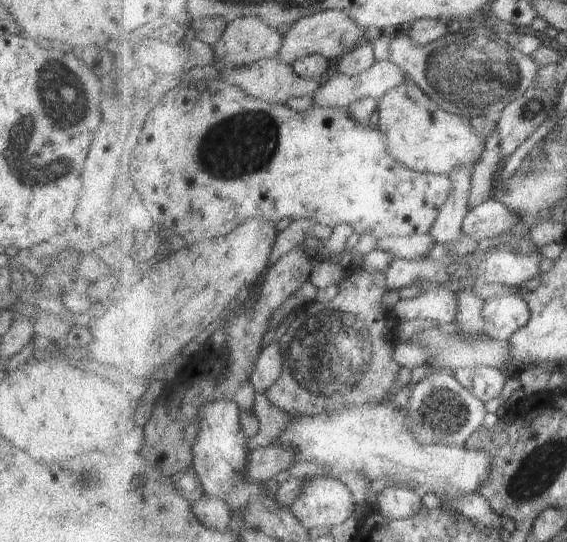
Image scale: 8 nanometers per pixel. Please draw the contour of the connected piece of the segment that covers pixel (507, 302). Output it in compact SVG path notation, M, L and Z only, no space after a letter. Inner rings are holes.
M521 294L499 295L485 305L487 332L493 339L509 341L533 319L533 311Z

